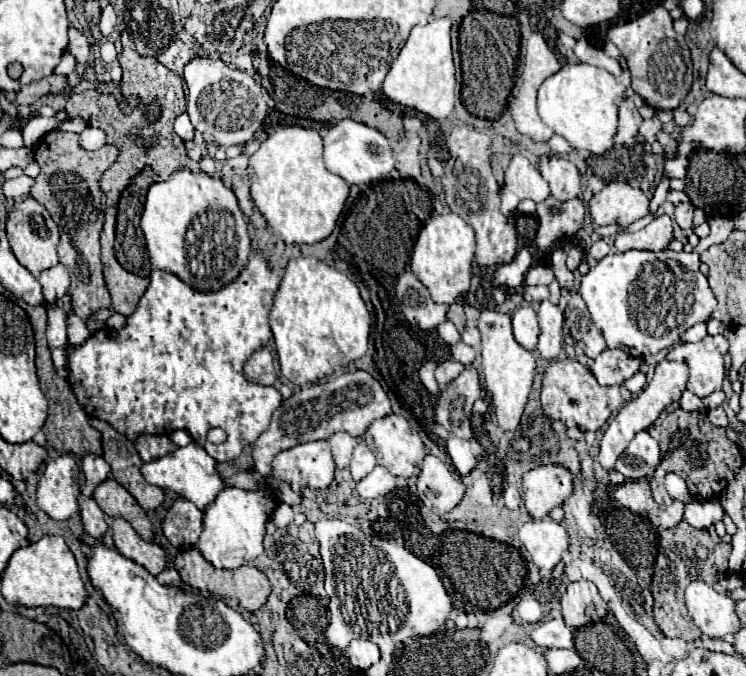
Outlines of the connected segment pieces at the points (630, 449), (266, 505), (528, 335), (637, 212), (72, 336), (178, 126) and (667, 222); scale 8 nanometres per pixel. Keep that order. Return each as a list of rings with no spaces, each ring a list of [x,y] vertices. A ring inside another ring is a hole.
[[[639,432],[615,462],[615,470],[621,472],[627,480],[639,480],[653,476],[659,464],[659,444],[647,432]]]
[[[263,484],[257,490],[223,488],[203,512],[203,532],[197,542],[197,548],[201,550],[203,558],[215,568],[235,570],[245,562],[261,556],[265,526],[277,510],[279,502],[281,498],[275,484]]]
[[[523,304],[523,306],[519,306],[517,310],[513,310],[511,322],[513,322],[515,340],[517,340],[523,348],[535,350],[535,348],[537,348],[537,338],[539,338],[537,312],[535,312],[529,304]]]
[[[609,182],[589,200],[589,212],[595,224],[631,224],[649,214],[649,198],[625,182]]]
[[[75,312],[65,314],[65,322],[67,322],[67,330],[69,330],[69,348],[75,350],[79,344],[83,344],[91,336],[89,328]]]
[[[183,112],[177,120],[175,120],[175,132],[183,138],[183,140],[191,140],[193,138],[193,124],[191,124],[191,120],[189,120],[189,116],[187,116],[187,112]]]
[[[657,216],[649,226],[645,226],[639,232],[621,232],[617,234],[615,240],[615,248],[619,252],[627,252],[627,250],[651,250],[651,252],[659,252],[665,250],[669,246],[669,242],[673,240],[673,226],[671,226],[671,218],[669,216]]]

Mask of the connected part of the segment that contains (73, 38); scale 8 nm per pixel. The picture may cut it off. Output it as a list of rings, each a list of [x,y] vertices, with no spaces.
[[[71,26],[69,28],[69,46],[67,46],[67,52],[71,52],[77,60],[85,60],[87,62],[89,50],[91,50],[91,44],[89,44],[87,36]]]

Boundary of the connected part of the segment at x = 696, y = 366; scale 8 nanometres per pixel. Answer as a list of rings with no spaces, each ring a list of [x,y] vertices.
[[[705,336],[695,344],[677,344],[669,348],[665,360],[685,362],[689,368],[687,390],[699,398],[709,396],[715,390],[721,390],[725,380],[725,362],[723,356],[729,344],[725,336]]]

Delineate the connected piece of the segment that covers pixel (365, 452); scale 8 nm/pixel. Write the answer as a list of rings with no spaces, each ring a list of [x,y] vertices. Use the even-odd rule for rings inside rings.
[[[359,442],[357,448],[353,450],[353,460],[351,460],[351,476],[359,482],[361,478],[365,478],[373,468],[377,466],[377,460],[373,456],[373,452],[369,450],[369,446],[365,442]]]

